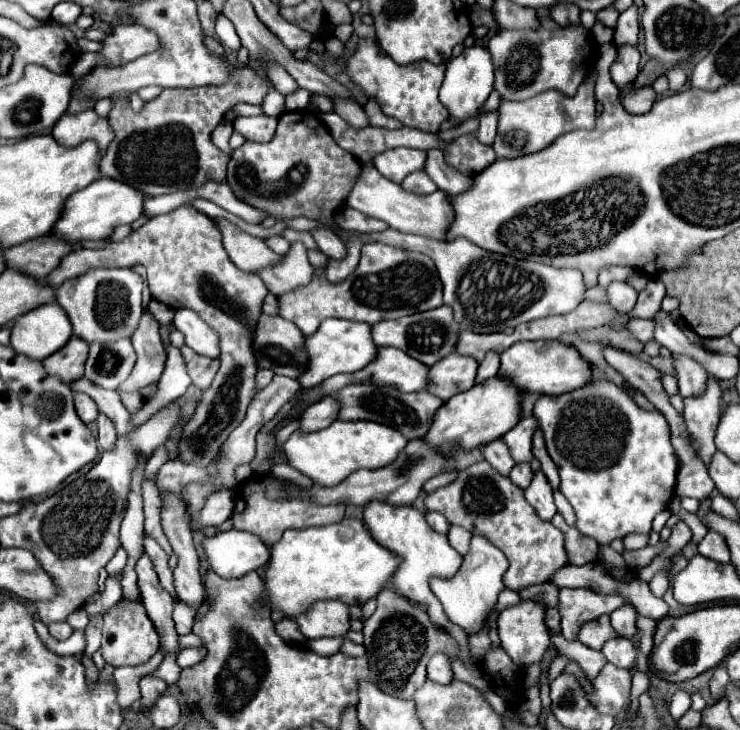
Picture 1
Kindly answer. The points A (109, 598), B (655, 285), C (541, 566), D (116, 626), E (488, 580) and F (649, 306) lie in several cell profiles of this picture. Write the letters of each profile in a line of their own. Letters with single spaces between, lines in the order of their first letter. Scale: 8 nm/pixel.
A
B F
C
D
E

